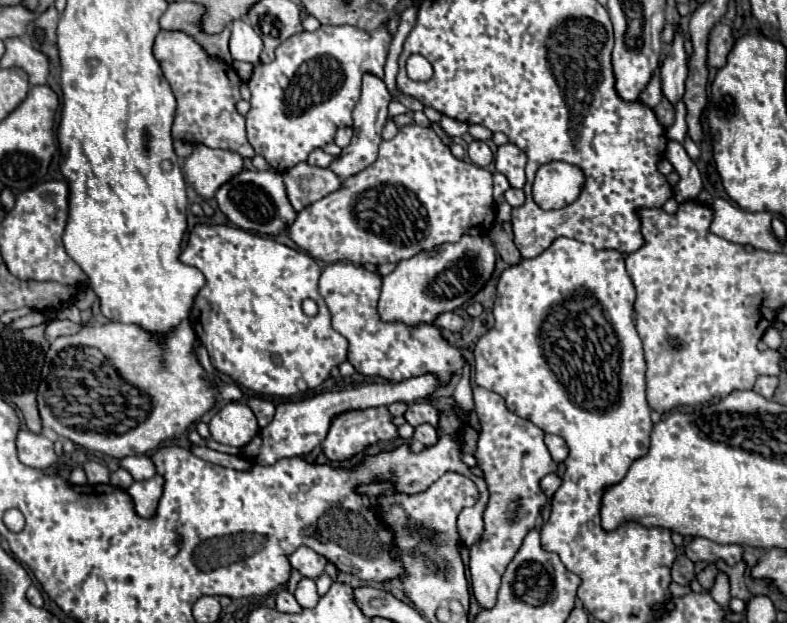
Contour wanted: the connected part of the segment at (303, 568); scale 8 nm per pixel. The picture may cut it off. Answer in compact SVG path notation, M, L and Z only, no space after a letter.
M307 546L297 548L289 556L289 560L291 560L291 568L299 570L299 574L305 576L305 578L319 578L323 574L323 570L325 570L325 564L327 564L327 560L323 556L315 554Z

